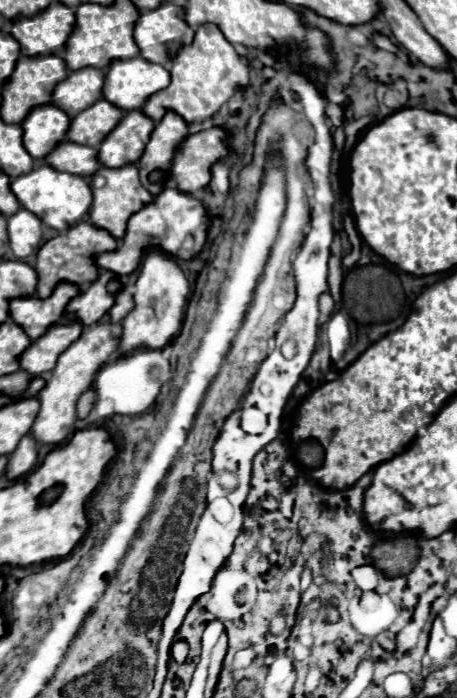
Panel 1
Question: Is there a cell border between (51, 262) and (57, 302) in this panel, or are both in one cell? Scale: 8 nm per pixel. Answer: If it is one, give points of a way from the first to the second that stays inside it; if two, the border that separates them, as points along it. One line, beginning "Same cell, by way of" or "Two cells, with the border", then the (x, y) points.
Two cells, with the border (36, 295), (42, 299), (49, 298), (54, 289), (64, 281), (72, 282), (82, 287)

